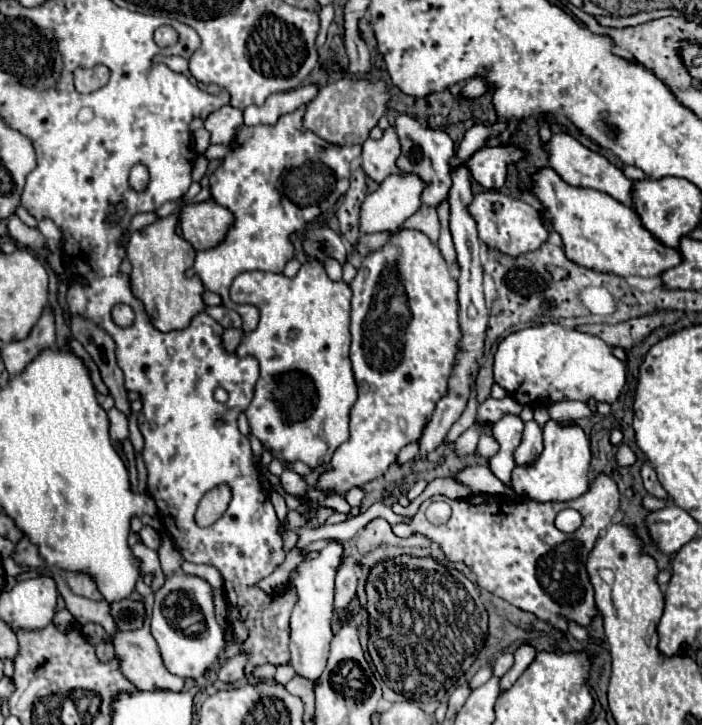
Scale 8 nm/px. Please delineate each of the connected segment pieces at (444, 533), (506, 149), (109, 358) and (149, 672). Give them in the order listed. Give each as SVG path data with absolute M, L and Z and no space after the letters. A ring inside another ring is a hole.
M601 472L601 474L591 478L589 490L583 496L579 496L575 500L567 500L567 502L537 502L531 498L523 500L521 496L505 496L505 494L497 494L497 496L473 494L465 500L451 500L447 496L433 496L419 506L419 512L409 522L395 524L393 532L401 538L407 538L409 534L419 532L419 534L425 534L429 540L439 542L445 556L451 562L459 560L459 562L465 562L467 566L473 568L473 572L479 578L481 588L511 602L513 606L519 606L527 612L533 612L537 618L551 624L557 632L567 634L569 622L575 622L579 626L589 626L597 616L595 592L593 592L593 586L591 586L589 574L587 574L587 556L593 550L601 530L605 526L609 526L617 508L619 508L617 484L611 476ZM435 500L447 502L453 510L451 518L445 524L431 524L425 518L425 508ZM565 508L573 508L583 516L581 528L577 528L573 534L565 534L565 532L555 528L555 516L557 516L557 512L561 512Z
M515 144L485 146L469 160L469 172L487 190L499 190L507 176L507 166L525 158L525 152Z
M71 316L71 336L79 340L83 348L89 352L89 356L95 360L101 378L115 400L115 408L129 418L131 406L129 406L127 390L123 386L121 368L115 362L115 346L109 334L105 334L105 330L101 330L99 326L93 326L93 322L89 322L87 318Z
M83 624L81 626L81 634L89 644L99 644L99 642L109 642L115 648L115 656L119 660L119 670L123 672L123 676L137 686L139 690L173 690L173 692L181 692L185 680L177 678L173 674L167 672L157 642L149 632L149 626L135 630L135 632L115 632L115 634L105 634L105 630L97 624Z

